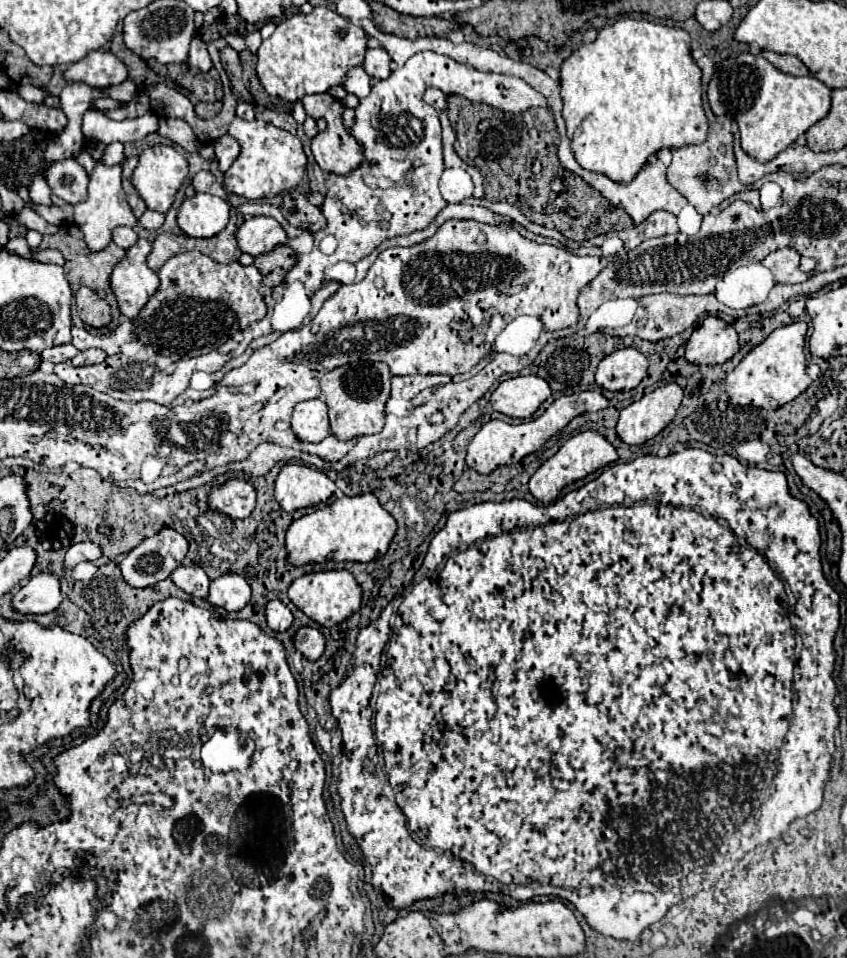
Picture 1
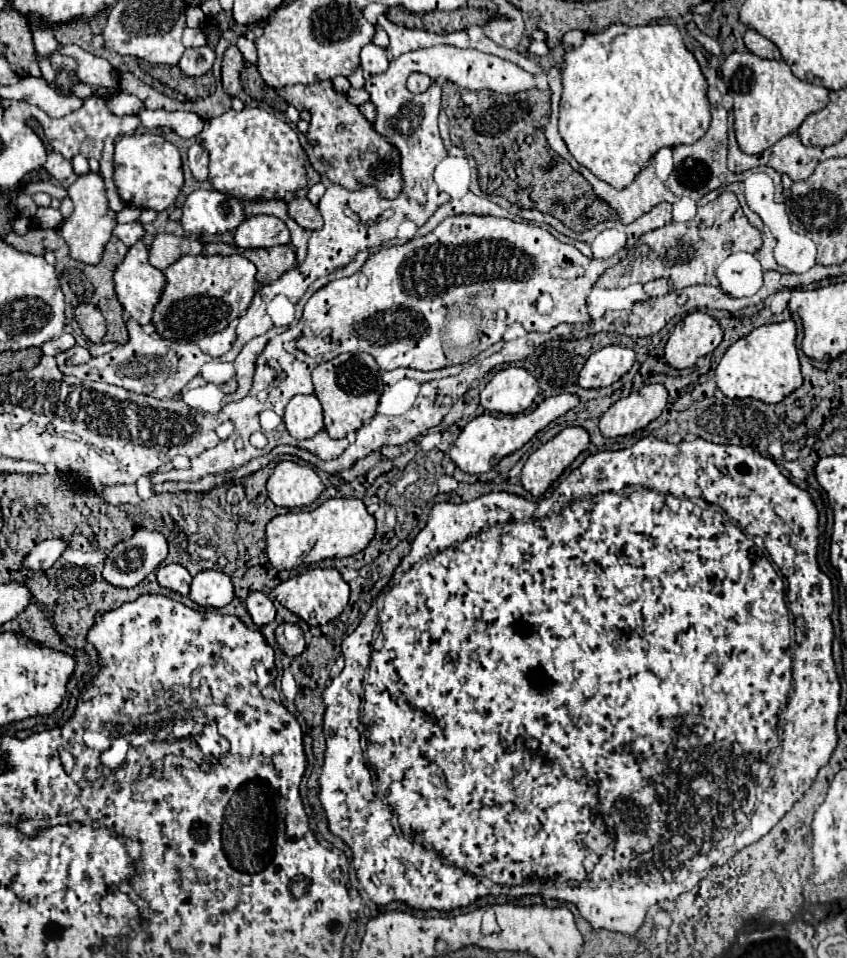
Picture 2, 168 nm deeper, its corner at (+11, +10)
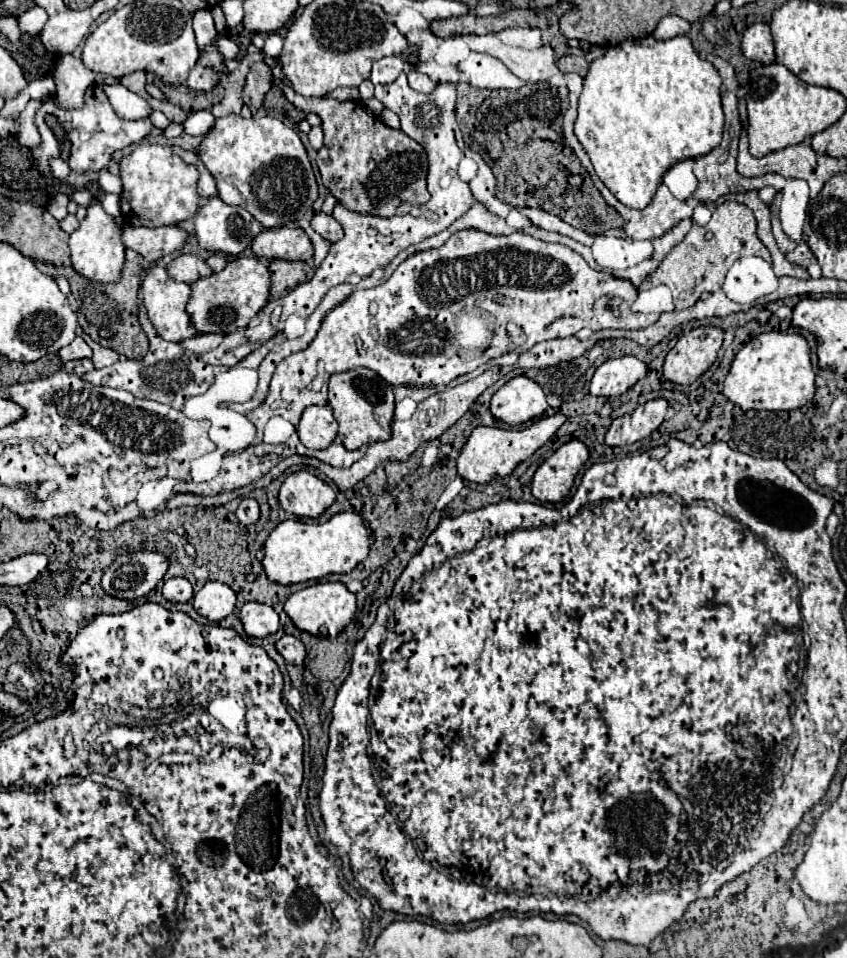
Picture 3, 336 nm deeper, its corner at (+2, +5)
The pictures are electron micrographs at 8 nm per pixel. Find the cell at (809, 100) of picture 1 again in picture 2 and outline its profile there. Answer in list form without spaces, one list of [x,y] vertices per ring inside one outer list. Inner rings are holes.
[[[732,52],[724,64],[720,66],[720,78],[726,84],[728,92],[734,96],[734,130],[736,130],[736,140],[742,152],[746,154],[760,154],[762,150],[774,146],[782,136],[792,134],[798,130],[798,126],[804,122],[804,118],[812,112],[818,112],[826,106],[828,102],[828,90],[824,86],[814,86],[810,82],[804,82],[796,78],[790,70],[790,66],[784,60],[764,60],[758,58],[752,52]]]

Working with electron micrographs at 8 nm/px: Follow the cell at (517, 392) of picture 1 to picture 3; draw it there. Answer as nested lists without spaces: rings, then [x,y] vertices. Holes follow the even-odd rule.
[[[513,377],[491,399],[491,413],[507,425],[523,425],[547,411],[543,389],[527,377]]]

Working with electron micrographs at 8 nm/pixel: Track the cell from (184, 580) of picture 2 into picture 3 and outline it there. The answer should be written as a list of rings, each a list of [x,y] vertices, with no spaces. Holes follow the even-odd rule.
[[[175,577],[163,583],[163,597],[173,603],[187,603],[193,597],[193,587],[187,579]]]

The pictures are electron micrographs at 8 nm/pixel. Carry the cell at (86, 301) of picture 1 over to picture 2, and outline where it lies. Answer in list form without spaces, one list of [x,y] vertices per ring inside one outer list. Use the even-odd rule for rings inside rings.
[[[76,304],[74,308],[74,318],[78,322],[78,326],[82,328],[84,336],[92,342],[100,342],[106,334],[106,324],[104,324],[104,316],[100,312],[98,306],[94,304]]]

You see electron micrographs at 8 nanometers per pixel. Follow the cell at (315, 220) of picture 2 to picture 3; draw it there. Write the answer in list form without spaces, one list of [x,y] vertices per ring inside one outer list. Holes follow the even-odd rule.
[[[315,213],[313,221],[311,221],[311,227],[327,241],[335,243],[343,237],[343,227],[331,217],[331,215],[325,215],[325,213]]]

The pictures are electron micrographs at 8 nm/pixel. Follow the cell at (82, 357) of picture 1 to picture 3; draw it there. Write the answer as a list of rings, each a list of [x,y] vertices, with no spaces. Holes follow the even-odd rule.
[[[75,359],[75,361],[67,361],[67,363],[63,365],[63,369],[65,369],[67,373],[71,373],[71,375],[81,377],[81,375],[85,375],[85,373],[93,371],[95,367],[93,367],[91,359]]]

